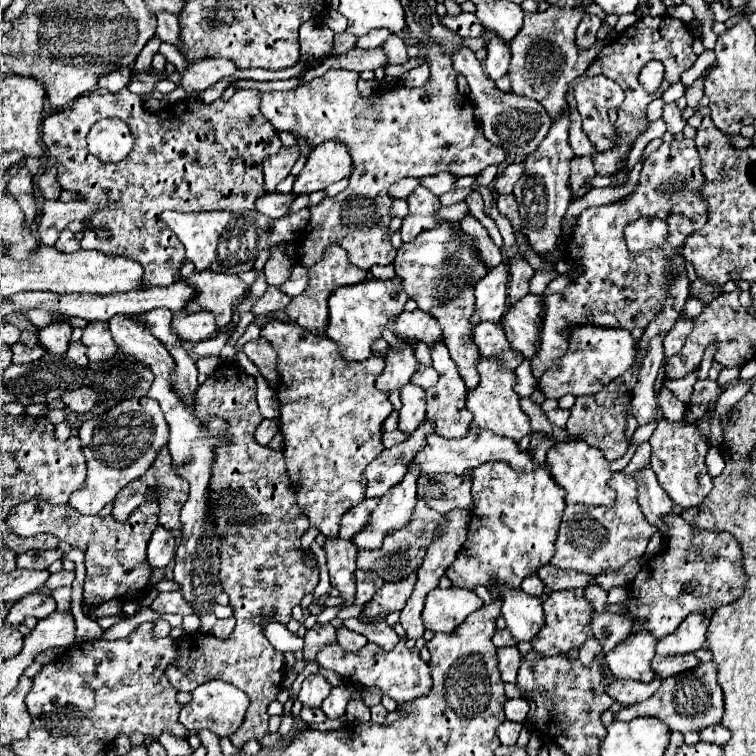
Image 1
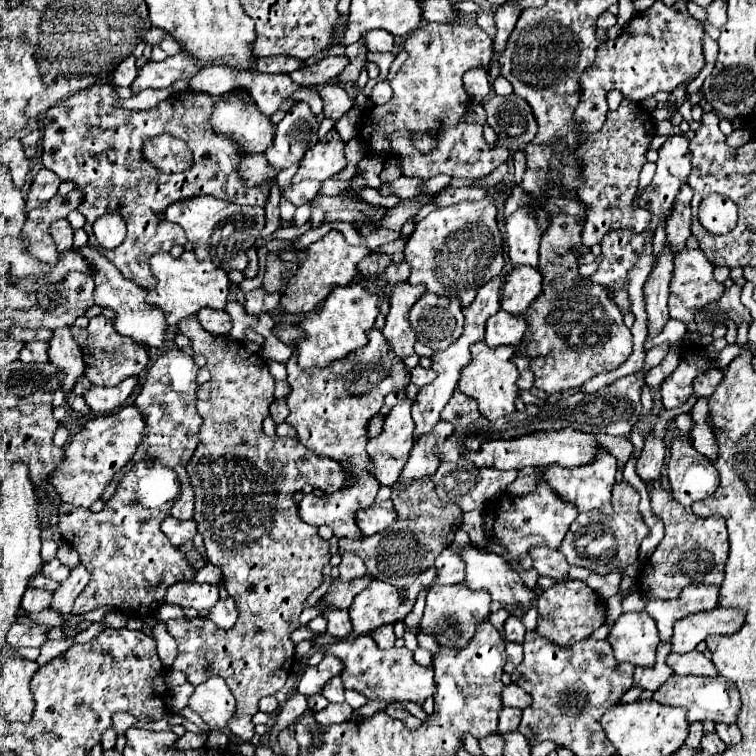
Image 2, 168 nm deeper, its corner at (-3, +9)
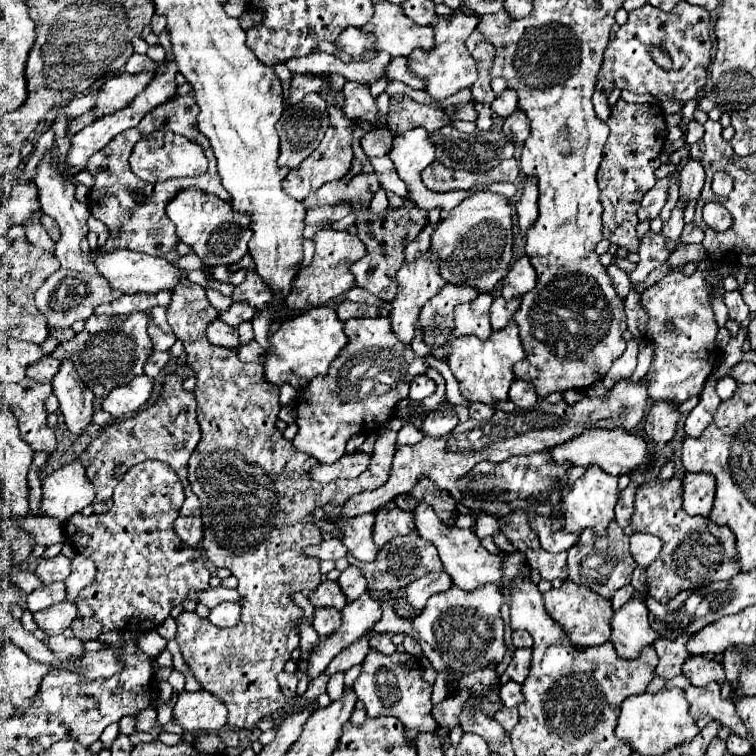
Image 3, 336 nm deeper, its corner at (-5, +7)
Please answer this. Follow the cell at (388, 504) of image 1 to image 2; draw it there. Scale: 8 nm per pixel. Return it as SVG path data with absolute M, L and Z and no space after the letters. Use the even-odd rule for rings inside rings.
M437 423L437 427L433 427L433 431L429 435L423 435L411 451L411 457L401 473L401 481L403 487L407 487L413 479L421 479L427 475L433 475L439 467L439 459L433 455L433 447L441 445L449 435L453 433L453 425L451 423Z

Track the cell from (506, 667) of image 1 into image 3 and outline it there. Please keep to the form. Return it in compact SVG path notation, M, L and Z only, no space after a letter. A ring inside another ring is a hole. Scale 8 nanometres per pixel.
M515 649L513 651L513 657L511 657L511 663L507 667L507 675L517 681L517 683L523 683L525 677L527 677L527 669L529 669L529 661L531 661L531 649Z

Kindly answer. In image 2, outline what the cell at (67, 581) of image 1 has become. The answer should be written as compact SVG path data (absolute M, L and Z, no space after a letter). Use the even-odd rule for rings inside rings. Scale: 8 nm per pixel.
M51 559L51 561L43 563L43 567L41 567L41 575L61 583L61 581L65 581L65 579L69 577L69 567L65 567L59 559Z

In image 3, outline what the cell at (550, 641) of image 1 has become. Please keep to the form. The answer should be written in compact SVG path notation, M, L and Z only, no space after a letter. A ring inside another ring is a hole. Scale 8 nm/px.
M565 581L559 589L549 589L547 593L543 593L543 599L545 599L545 611L549 613L549 617L555 623L563 627L571 645L589 647L589 645L601 645L603 641L611 639L609 623L613 617L613 609L611 609L609 599L597 595L595 591L587 589L585 585L577 585L571 581Z

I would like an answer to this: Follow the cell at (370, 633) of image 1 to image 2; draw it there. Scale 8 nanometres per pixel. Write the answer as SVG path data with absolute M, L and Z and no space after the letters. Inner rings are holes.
M383 625L377 631L371 633L371 637L375 639L375 643L379 645L379 649L389 649L395 643L395 635L393 635L393 625Z

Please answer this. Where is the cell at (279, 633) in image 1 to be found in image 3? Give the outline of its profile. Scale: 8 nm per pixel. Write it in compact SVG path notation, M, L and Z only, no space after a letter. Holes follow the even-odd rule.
M369 649L365 661L361 663L361 675L357 677L353 691L357 699L365 703L365 711L369 717L379 715L393 715L399 721L403 721L407 729L407 739L415 743L415 735L419 731L435 731L437 723L431 717L431 693L433 685L423 681L421 667L417 659L409 653L393 653L393 655L381 655L375 649Z

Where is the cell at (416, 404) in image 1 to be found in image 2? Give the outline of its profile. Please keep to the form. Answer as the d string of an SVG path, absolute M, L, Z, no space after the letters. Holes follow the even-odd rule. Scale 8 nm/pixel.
M401 399L401 403L397 403L385 417L383 431L367 443L367 455L373 459L373 467L369 467L369 471L377 475L381 485L391 487L399 479L405 467L405 459L409 459L415 429L411 419L411 405L411 399Z

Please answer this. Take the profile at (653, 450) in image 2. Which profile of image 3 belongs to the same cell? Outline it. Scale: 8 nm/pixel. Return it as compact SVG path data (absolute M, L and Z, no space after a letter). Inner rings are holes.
M657 401L645 421L645 435L651 445L665 445L673 439L675 427L679 421L679 413L675 411L675 405L669 401Z

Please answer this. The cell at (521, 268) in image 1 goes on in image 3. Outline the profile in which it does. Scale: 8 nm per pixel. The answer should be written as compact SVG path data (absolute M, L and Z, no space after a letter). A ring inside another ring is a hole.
M525 179L523 181L523 195L521 199L515 203L517 207L517 217L519 217L519 229L521 235L527 237L529 229L535 225L535 219L539 217L539 205L537 205L537 185L535 179Z

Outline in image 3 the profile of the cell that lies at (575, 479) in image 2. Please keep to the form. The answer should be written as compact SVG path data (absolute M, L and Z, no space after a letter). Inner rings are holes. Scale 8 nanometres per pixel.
M589 467L569 489L569 493L563 497L563 505L565 505L565 531L575 531L581 533L585 527L591 527L595 531L595 535L603 535L607 533L609 523L615 517L615 503L617 503L617 481L619 477L613 477L609 473L603 473L603 469L595 469Z

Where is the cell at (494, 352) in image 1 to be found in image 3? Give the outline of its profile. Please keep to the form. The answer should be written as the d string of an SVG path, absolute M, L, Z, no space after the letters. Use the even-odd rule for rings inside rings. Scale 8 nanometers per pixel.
M497 297L491 305L491 327L493 331L501 331L509 325L509 321L515 317L515 313L519 311L521 299L515 301L507 301L503 297Z

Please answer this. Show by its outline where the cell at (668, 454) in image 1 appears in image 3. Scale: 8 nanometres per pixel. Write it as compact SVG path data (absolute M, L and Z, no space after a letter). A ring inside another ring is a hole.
M691 473L683 477L683 509L689 515L707 517L713 505L713 475Z

